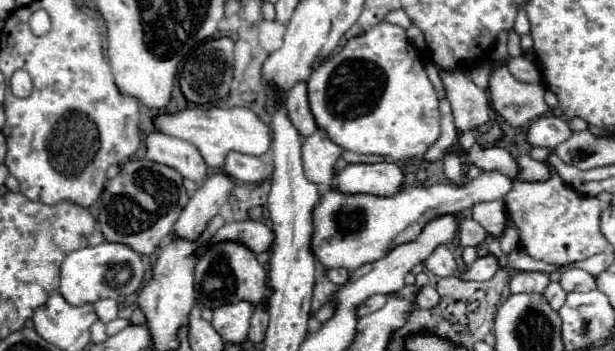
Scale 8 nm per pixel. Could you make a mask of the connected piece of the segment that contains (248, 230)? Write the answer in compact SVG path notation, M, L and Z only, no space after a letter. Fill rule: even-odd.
M245 220L245 222L231 222L231 224L225 224L223 228L219 228L211 242L221 242L221 240L243 242L249 250L253 250L255 254L261 254L261 252L271 250L275 234L263 222Z

